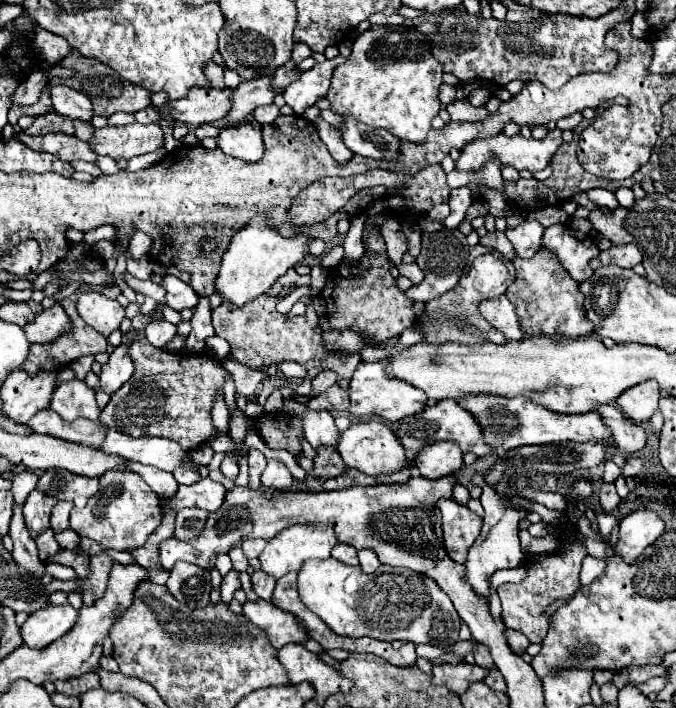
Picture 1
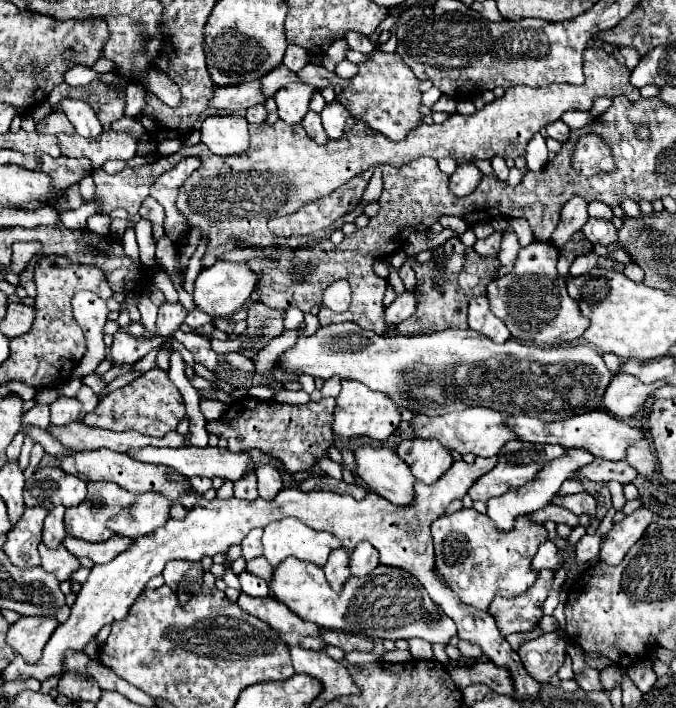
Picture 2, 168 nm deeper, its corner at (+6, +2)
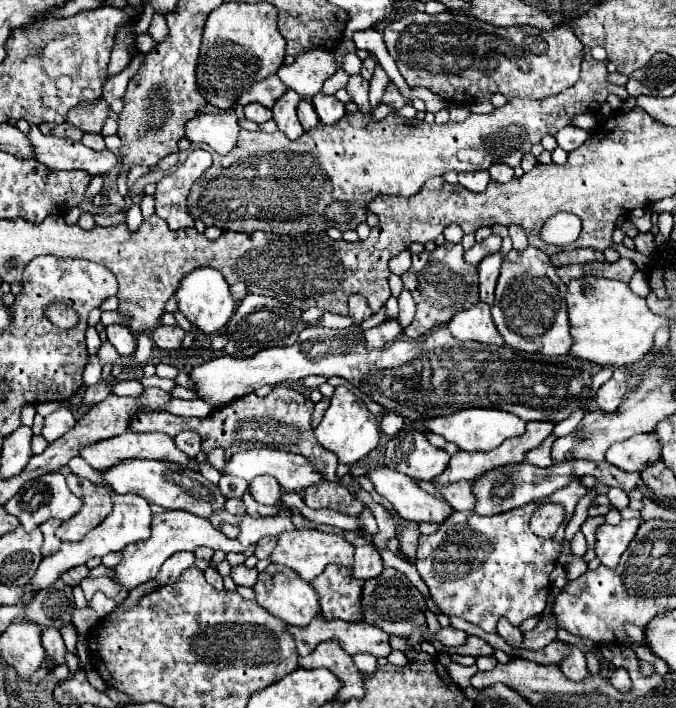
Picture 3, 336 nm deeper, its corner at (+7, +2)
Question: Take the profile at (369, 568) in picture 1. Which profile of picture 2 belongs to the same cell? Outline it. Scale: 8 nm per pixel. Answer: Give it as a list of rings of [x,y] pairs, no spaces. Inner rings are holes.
[[[365,541],[359,543],[359,545],[355,547],[355,551],[351,553],[351,563],[349,563],[349,567],[351,567],[351,575],[355,575],[355,577],[365,577],[365,575],[369,575],[377,565],[379,565],[377,549],[375,549],[373,545],[365,543]]]

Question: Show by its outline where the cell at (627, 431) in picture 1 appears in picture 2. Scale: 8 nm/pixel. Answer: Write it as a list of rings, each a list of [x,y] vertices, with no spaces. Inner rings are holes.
[[[639,441],[633,447],[629,447],[627,451],[627,461],[631,463],[631,467],[637,469],[639,475],[643,477],[653,477],[657,471],[657,457],[651,453],[651,445],[649,441]]]

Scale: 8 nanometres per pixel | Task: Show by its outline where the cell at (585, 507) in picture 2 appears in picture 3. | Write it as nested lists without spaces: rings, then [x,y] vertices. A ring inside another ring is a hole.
[[[576,479],[576,483],[552,493],[544,501],[532,501],[492,517],[480,517],[476,511],[454,511],[434,535],[422,535],[416,569],[442,613],[464,617],[488,633],[496,631],[500,617],[506,617],[512,625],[520,625],[524,619],[540,615],[550,595],[548,575],[560,555],[564,525],[574,513],[574,499],[578,503],[584,495],[586,487]],[[540,503],[558,503],[566,511],[564,525],[558,527],[552,539],[542,539],[530,529],[530,517]]]

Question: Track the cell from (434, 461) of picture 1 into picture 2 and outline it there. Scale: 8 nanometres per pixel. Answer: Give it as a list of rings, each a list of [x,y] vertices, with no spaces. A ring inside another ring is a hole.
[[[405,439],[399,443],[395,453],[423,483],[435,483],[453,465],[449,449],[435,439]]]

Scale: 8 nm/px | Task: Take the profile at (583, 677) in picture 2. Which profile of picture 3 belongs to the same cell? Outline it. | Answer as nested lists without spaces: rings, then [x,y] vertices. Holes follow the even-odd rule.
[[[572,647],[570,655],[566,659],[562,659],[558,665],[560,665],[562,673],[568,679],[572,679],[574,683],[580,683],[580,681],[584,681],[590,675],[588,667],[586,667],[586,657],[584,657],[584,653],[578,647]]]

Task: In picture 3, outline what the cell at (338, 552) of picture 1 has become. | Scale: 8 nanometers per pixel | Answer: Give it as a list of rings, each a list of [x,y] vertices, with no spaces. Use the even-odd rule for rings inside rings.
[[[330,563],[312,585],[320,595],[320,609],[324,617],[342,621],[360,621],[360,587],[364,581],[352,577],[348,567]]]

